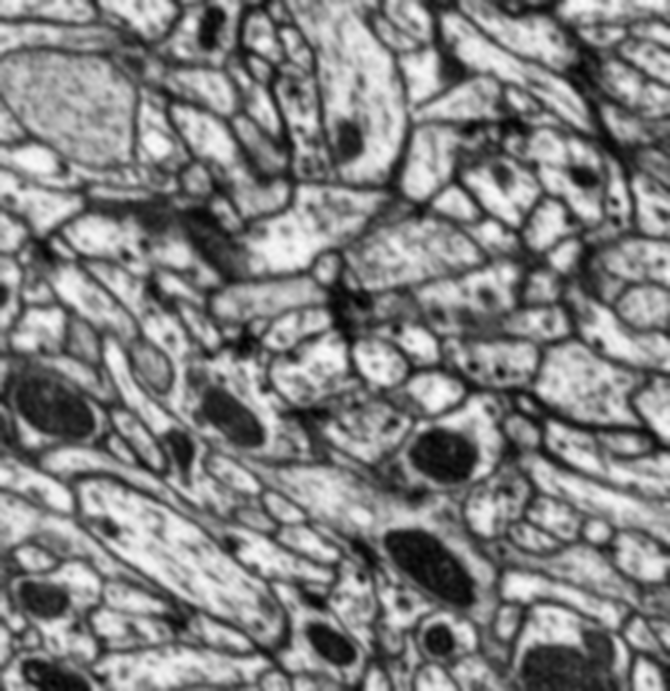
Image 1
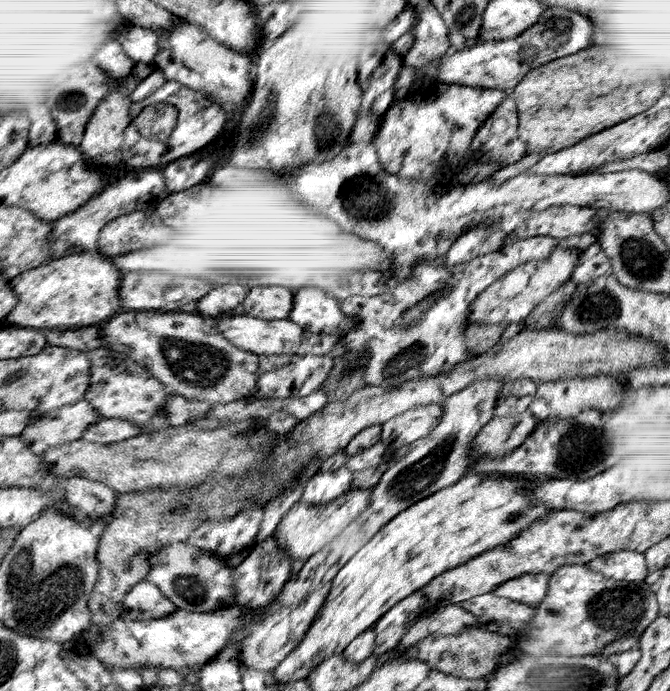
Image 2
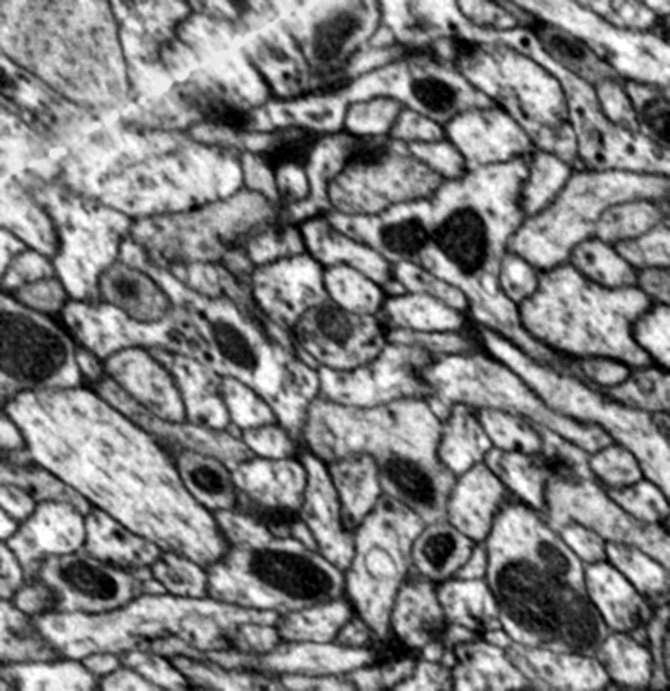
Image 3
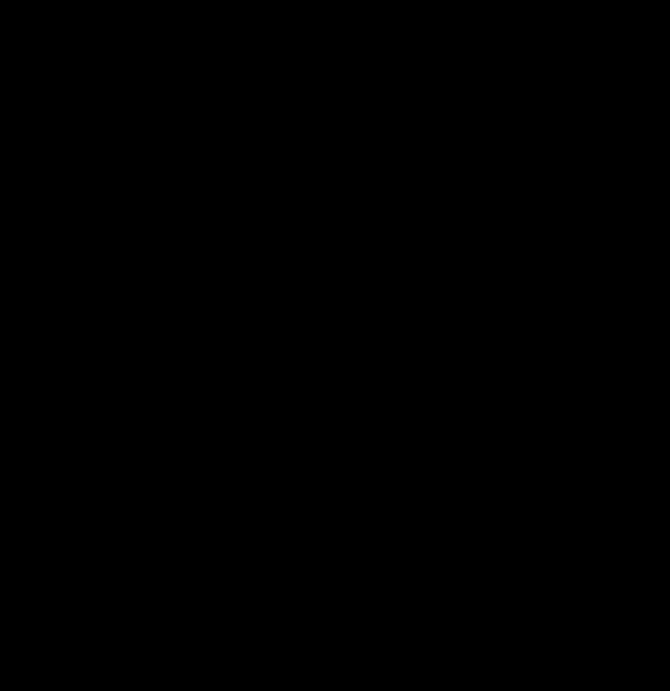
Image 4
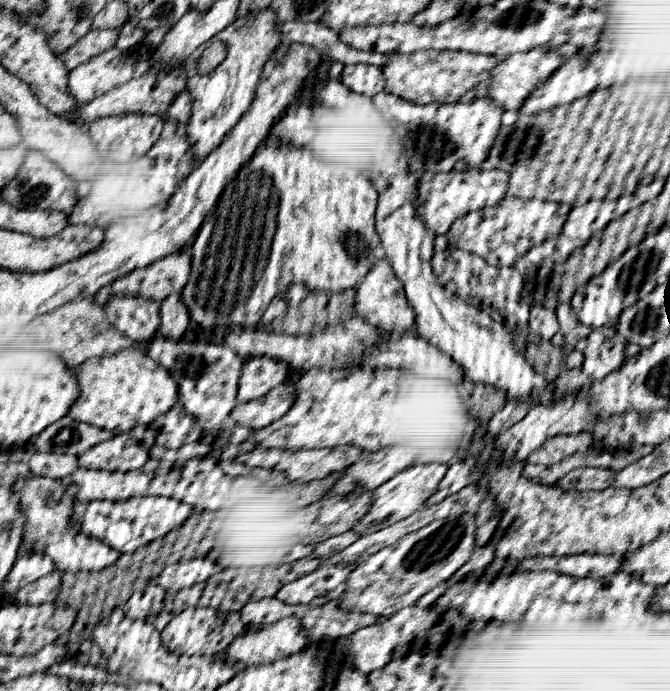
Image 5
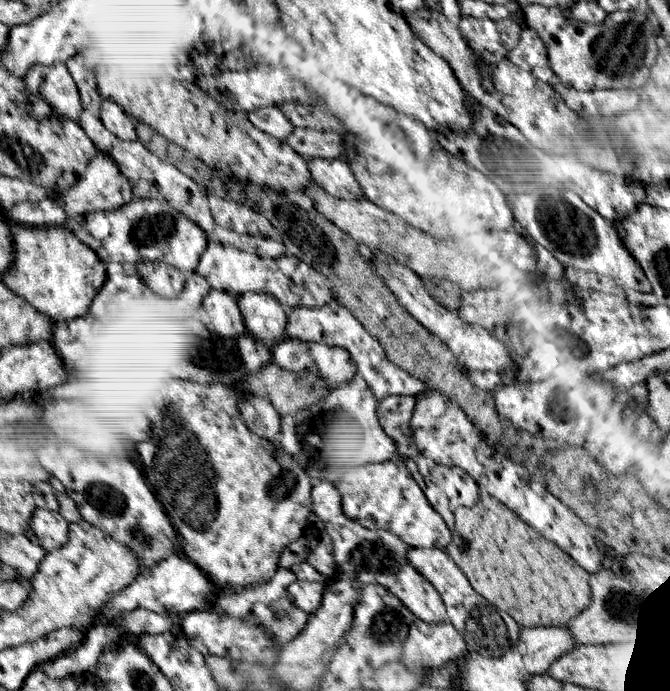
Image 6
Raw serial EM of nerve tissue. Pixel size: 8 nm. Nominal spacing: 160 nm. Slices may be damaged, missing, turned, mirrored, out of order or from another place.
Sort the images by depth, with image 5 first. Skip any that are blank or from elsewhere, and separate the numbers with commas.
5, 6, 2, 1, 3

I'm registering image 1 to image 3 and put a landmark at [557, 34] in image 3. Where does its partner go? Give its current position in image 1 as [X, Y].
[583, 109]

